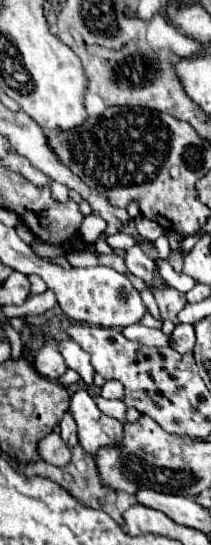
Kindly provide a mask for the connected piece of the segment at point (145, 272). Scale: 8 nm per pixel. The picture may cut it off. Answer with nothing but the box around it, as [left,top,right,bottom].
[125,245,157,287]

